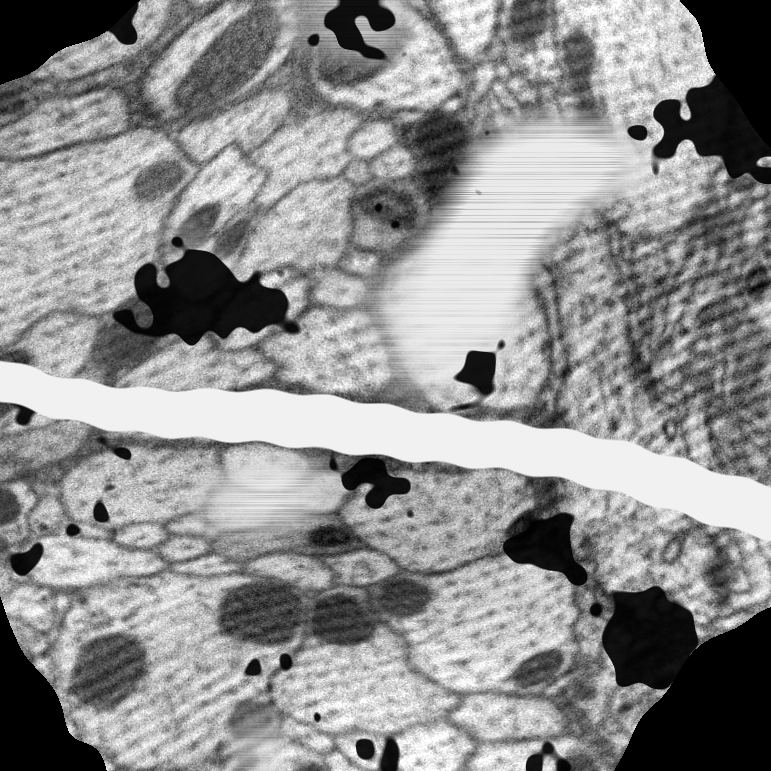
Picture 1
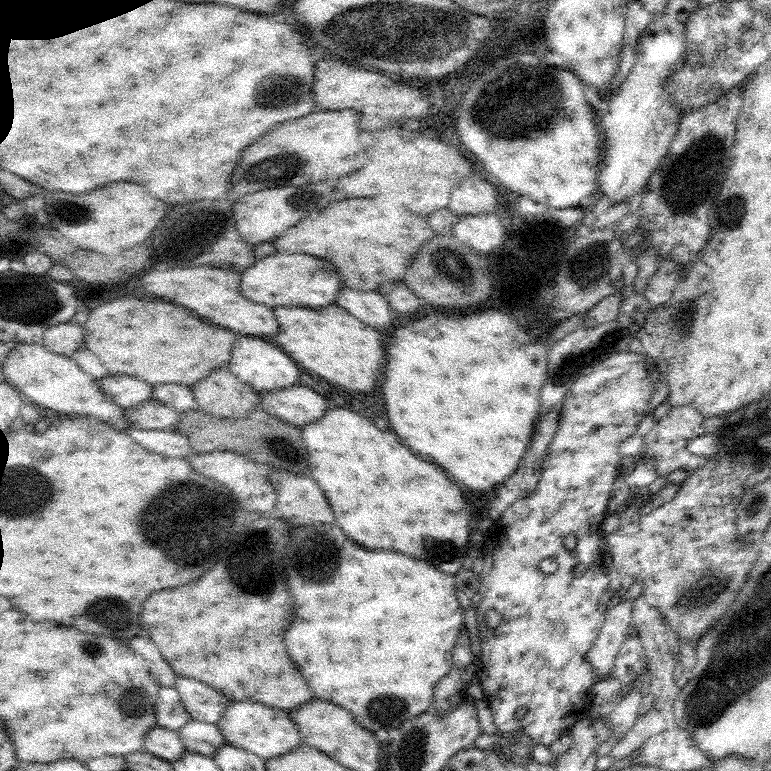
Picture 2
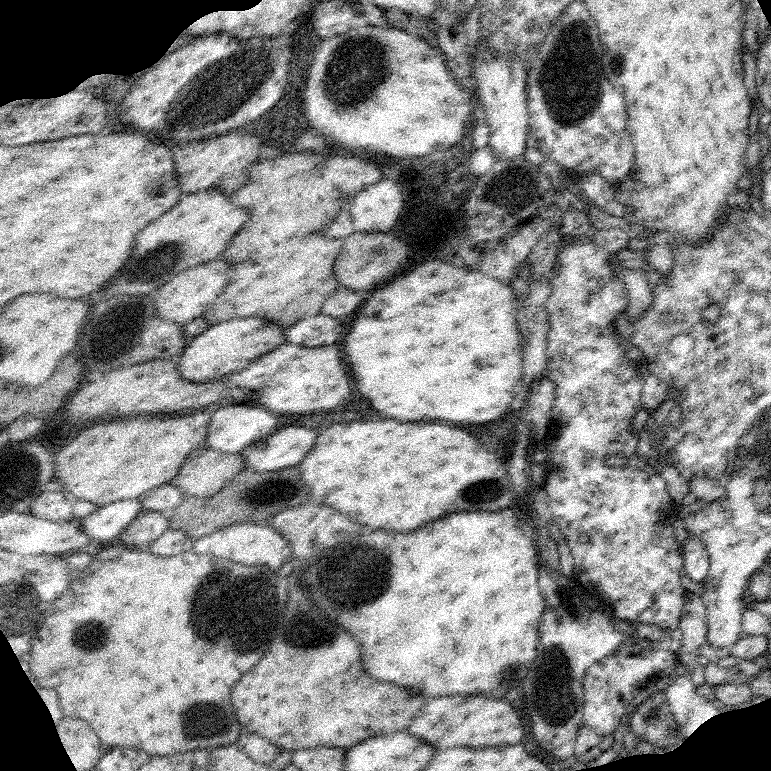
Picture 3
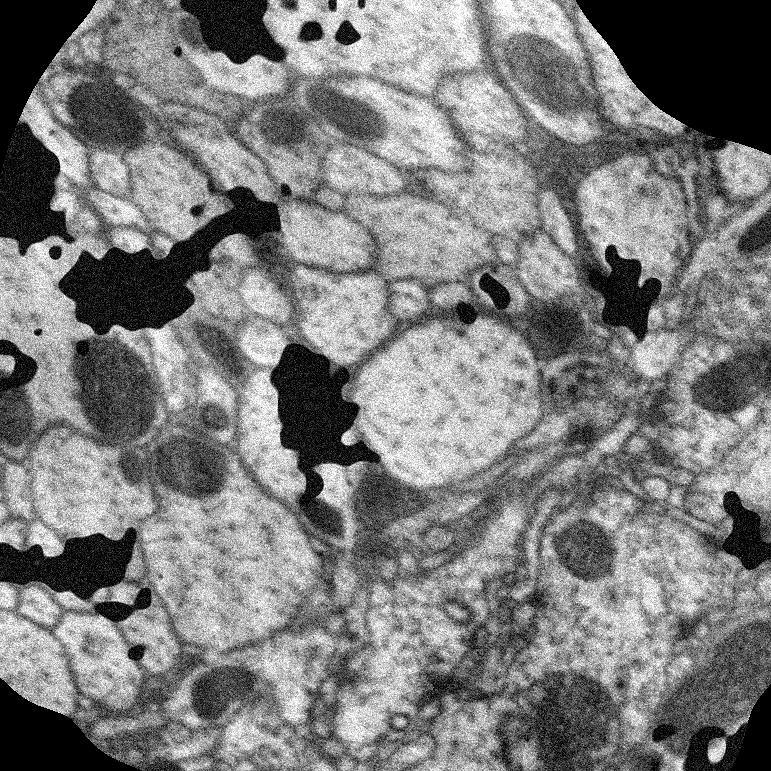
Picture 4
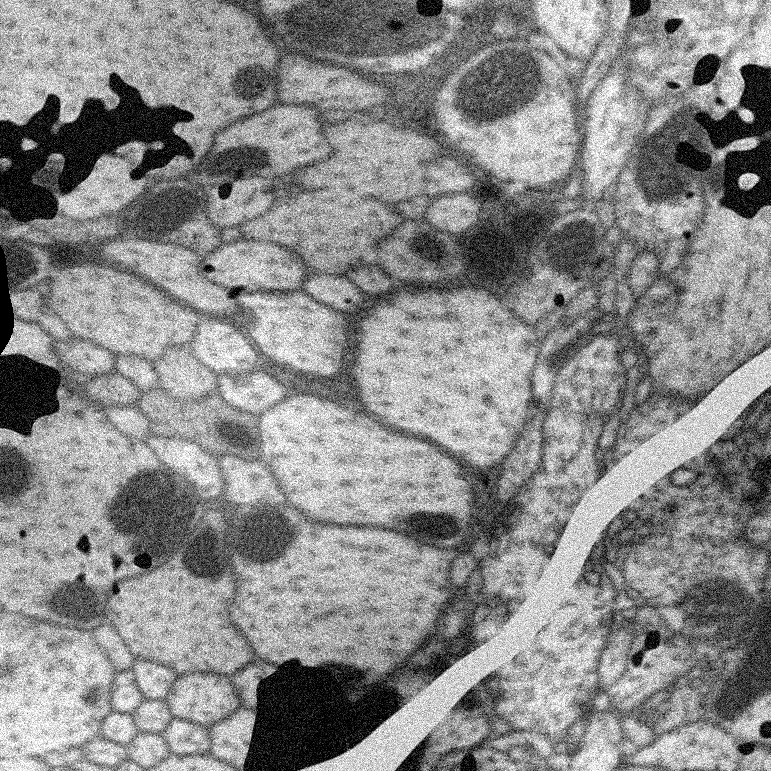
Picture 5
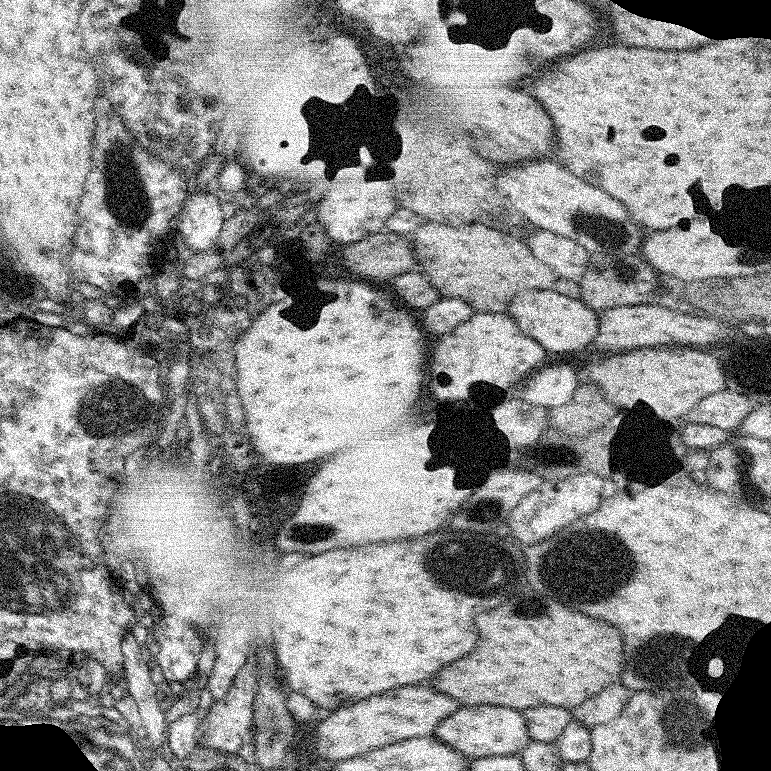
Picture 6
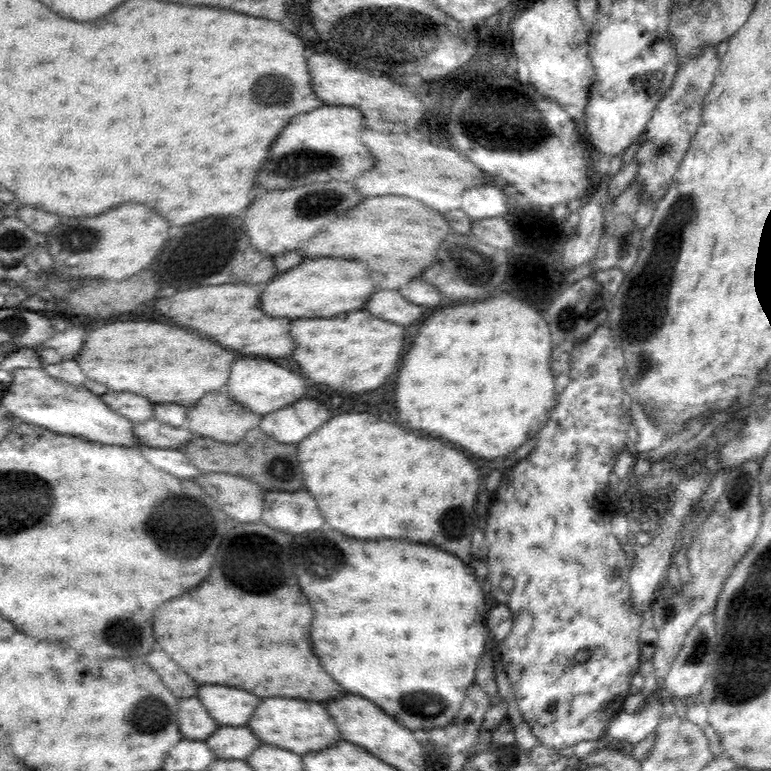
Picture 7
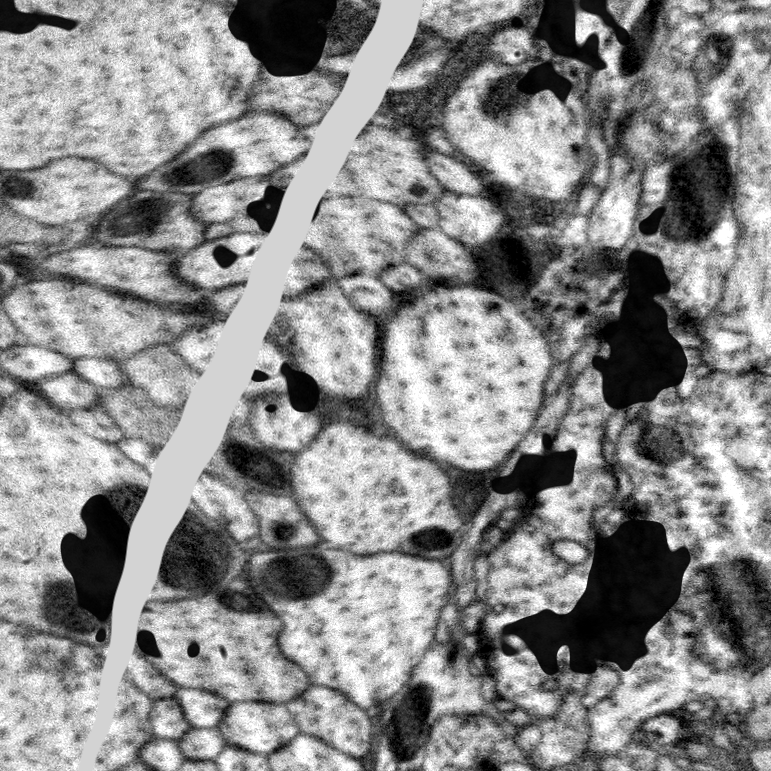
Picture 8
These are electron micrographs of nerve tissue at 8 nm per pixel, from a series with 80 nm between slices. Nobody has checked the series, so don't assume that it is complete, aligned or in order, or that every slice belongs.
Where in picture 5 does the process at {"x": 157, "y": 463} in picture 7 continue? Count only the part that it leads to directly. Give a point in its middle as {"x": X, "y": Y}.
{"x": 131, "y": 421}

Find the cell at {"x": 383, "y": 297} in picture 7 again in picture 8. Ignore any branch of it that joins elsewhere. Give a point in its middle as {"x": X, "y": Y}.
{"x": 369, "y": 295}

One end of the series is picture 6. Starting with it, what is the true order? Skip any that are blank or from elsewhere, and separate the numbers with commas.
6, 4, 8, 3, 5, 2, 1, 7

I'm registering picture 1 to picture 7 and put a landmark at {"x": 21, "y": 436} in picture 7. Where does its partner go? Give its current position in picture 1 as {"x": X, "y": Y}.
{"x": 80, "y": 604}

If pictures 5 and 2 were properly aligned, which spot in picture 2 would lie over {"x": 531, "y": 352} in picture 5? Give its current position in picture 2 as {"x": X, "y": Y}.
{"x": 538, "y": 372}

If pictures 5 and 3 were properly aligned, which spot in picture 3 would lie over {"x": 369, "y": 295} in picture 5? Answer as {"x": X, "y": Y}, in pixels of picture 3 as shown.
{"x": 353, "y": 317}

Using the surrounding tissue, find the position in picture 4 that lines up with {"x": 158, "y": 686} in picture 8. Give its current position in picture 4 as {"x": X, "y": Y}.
{"x": 26, "y": 509}

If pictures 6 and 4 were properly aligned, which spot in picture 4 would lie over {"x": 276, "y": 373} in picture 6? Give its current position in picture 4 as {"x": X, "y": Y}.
{"x": 477, "y": 419}

